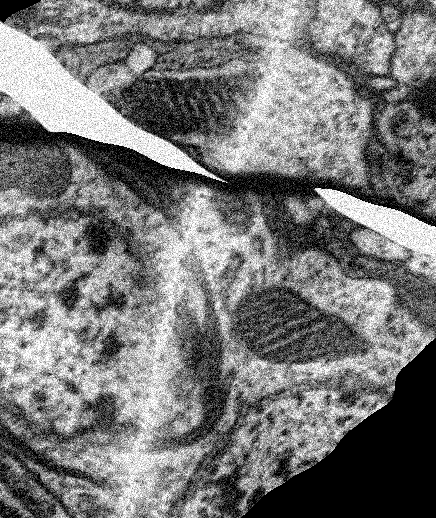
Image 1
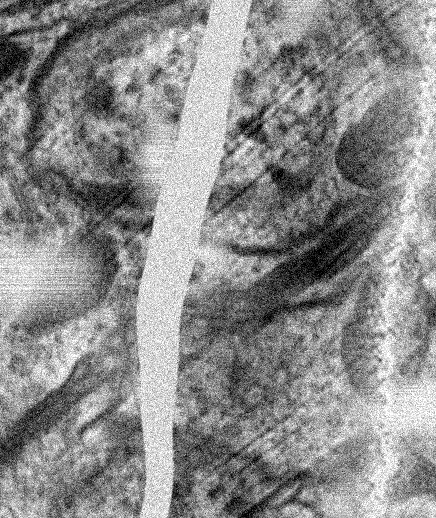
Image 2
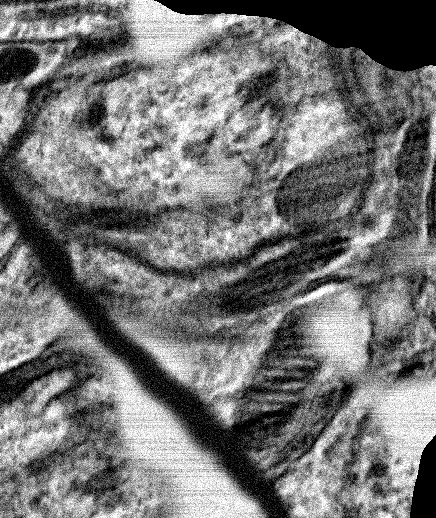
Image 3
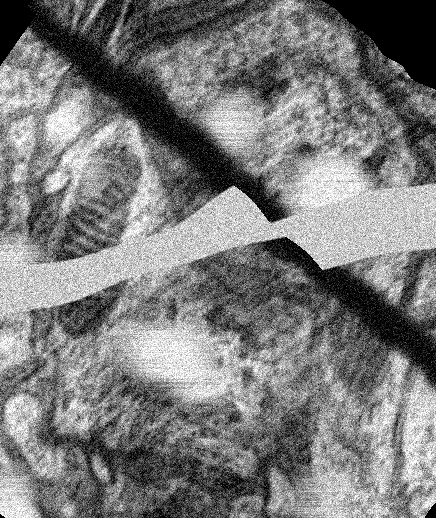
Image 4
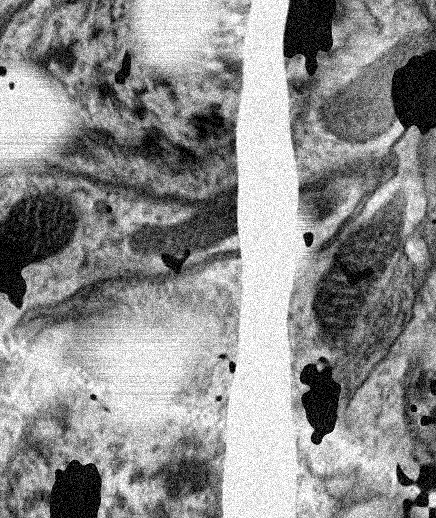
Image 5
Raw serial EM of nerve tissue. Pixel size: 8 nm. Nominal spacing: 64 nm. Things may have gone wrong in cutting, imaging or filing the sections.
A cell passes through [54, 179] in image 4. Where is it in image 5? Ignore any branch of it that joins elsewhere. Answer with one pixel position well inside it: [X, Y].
[417, 250]

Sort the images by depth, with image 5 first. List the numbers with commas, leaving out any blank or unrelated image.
5, 1, 2, 3, 4

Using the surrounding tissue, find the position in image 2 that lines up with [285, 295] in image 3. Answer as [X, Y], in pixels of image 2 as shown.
[366, 252]

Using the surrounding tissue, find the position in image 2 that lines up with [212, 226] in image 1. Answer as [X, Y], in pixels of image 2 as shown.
[225, 273]

